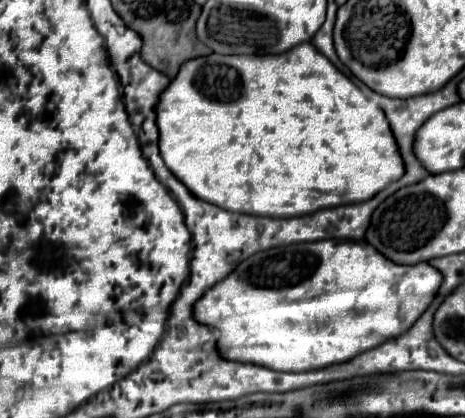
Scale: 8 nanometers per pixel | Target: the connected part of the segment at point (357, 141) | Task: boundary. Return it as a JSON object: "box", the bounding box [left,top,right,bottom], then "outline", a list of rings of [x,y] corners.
{"box":[157,44,405,218],"outline":[[[299,44],[297,48],[277,54],[277,56],[221,56],[211,54],[203,58],[189,60],[181,66],[175,80],[161,94],[157,104],[157,126],[159,126],[159,148],[161,158],[167,168],[201,200],[219,206],[227,212],[253,214],[253,216],[271,216],[271,218],[293,218],[307,216],[325,208],[337,208],[345,204],[365,202],[387,188],[391,182],[399,180],[405,174],[405,164],[401,154],[397,152],[397,140],[393,140],[393,132],[385,114],[365,98],[365,94],[345,76],[341,74],[313,44]]]}

